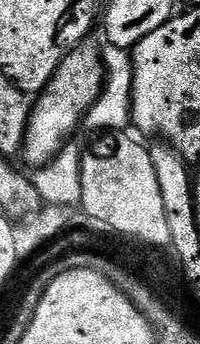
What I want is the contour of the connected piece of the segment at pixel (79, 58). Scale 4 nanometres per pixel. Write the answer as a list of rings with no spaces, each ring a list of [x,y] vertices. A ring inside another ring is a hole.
[[[86,40],[71,51],[59,64],[55,76],[36,95],[23,127],[23,155],[33,168],[46,166],[70,141],[69,138],[85,121],[85,115],[99,100],[105,88],[105,59],[102,47]]]

